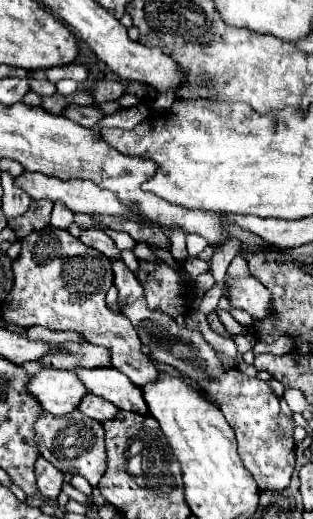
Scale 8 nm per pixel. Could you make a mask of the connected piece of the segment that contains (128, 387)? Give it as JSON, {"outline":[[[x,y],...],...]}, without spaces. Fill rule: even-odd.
{"outline":[[[76,368],[76,376],[96,396],[110,400],[118,408],[148,414],[142,390],[114,368]]]}

